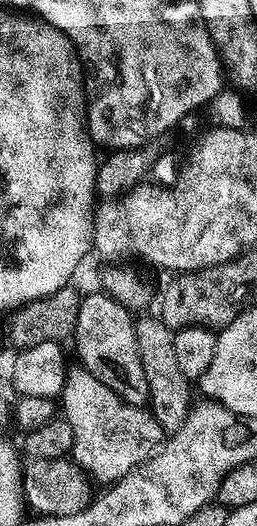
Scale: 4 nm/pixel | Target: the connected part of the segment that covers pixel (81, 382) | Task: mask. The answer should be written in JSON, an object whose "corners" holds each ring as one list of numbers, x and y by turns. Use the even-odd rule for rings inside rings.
{"corners":[[83,368,69,369,64,381,62,418,63,421,70,424,70,428,74,432,74,444,70,457,93,483,111,484,122,480,130,471,141,466,143,462,147,462,166,441,166,432,158,424,151,409,135,406,122,400,114,391,106,388,106,384,102,384,102,380,98,380,90,371]]}

